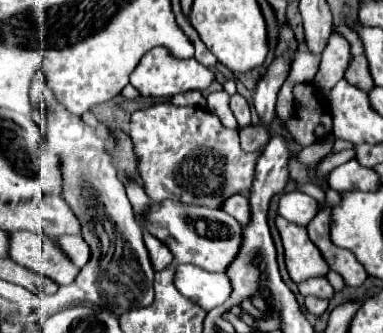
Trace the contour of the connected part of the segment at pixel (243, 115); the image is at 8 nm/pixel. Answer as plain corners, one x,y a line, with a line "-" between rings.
233,95
229,105
231,105
231,111
237,117
237,121
239,121
241,127
245,127
245,125
251,123
251,105
249,105
249,101
243,95

